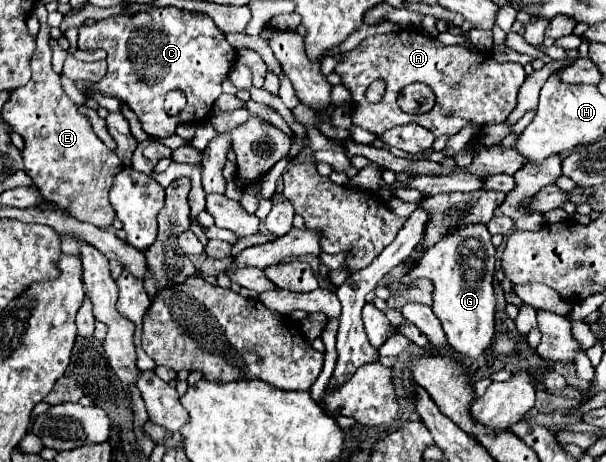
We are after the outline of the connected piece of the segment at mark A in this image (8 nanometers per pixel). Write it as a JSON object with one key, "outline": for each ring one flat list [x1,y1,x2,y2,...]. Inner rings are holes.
{"outline":[[403,29,393,35,375,35,365,39,365,43,345,53,335,71,343,77,343,85,351,89,355,101,355,109,351,113,353,123,375,135,381,135,391,127,405,125,409,119,429,129,435,137,455,135,469,121,479,125,503,123,517,105,517,91,525,81,525,71,519,63,497,63,489,53,473,53,457,45,447,47,435,37,415,29],[375,79,383,79,387,83,385,95,379,103,371,103,365,97,367,87],[414,82,427,83,437,95,437,103,429,113,405,115,397,105,401,87]]}

